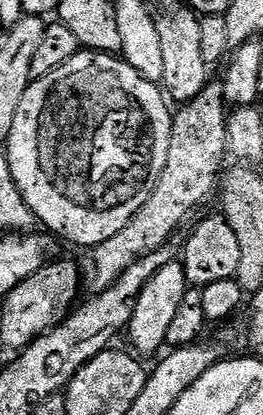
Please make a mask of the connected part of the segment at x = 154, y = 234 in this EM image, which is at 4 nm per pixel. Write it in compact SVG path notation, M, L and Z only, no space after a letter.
M216 79L209 80L208 86L202 92L194 99L183 102L177 109L180 110L175 110L172 118L172 134L168 137L166 167L162 171L150 199L137 211L134 219L130 219L130 223L126 223L126 227L122 227L122 231L118 231L118 235L114 235L114 239L106 239L106 243L95 246L91 250L92 258L88 261L88 269L86 265L86 285L87 288L88 285L92 288L93 294L101 293L111 287L122 275L122 271L126 271L126 267L130 267L130 263L165 248L169 244L168 240L179 231L180 224L212 192L214 194L217 192L218 178L225 168L224 157L226 158L228 153L228 113L226 112L223 84Z

